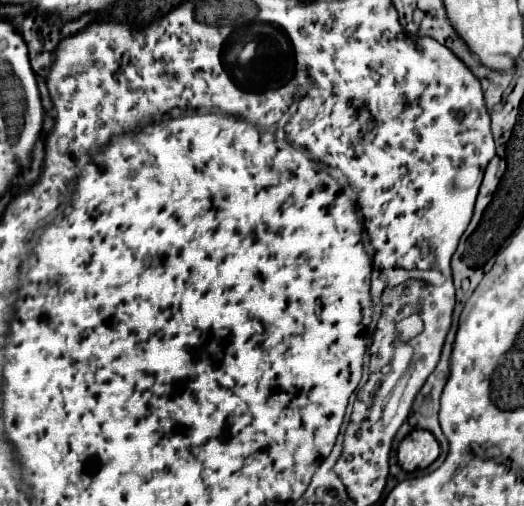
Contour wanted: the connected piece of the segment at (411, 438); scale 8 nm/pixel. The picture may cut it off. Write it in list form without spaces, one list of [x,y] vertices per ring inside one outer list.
[[[414,428],[398,446],[398,464],[406,472],[428,468],[440,454],[436,438],[428,430]]]

